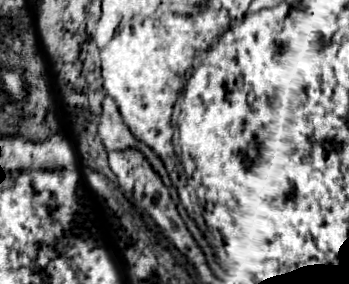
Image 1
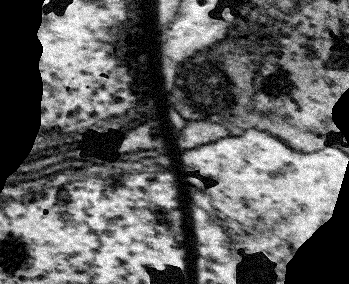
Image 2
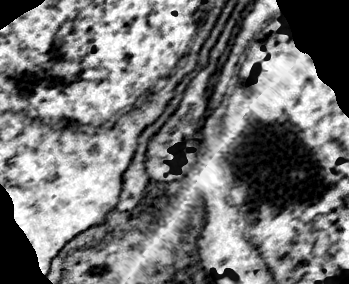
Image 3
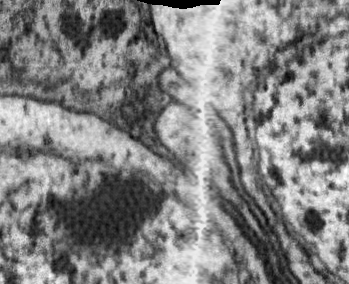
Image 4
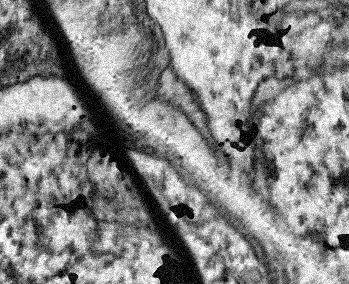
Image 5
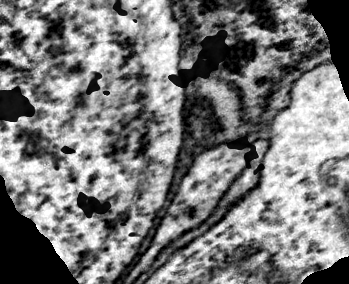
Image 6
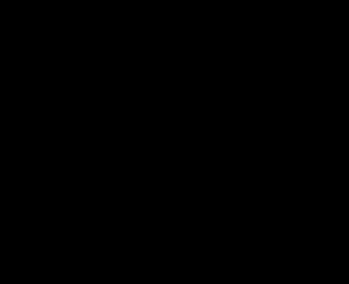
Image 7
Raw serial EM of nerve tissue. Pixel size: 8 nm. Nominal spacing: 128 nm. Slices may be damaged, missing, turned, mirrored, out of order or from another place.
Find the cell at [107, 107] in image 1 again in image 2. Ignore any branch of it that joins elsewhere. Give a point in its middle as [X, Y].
[190, 136]

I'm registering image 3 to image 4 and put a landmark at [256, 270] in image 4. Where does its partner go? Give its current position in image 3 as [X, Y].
[246, 9]

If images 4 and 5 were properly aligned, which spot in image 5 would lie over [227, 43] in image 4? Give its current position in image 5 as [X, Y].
[208, 55]

